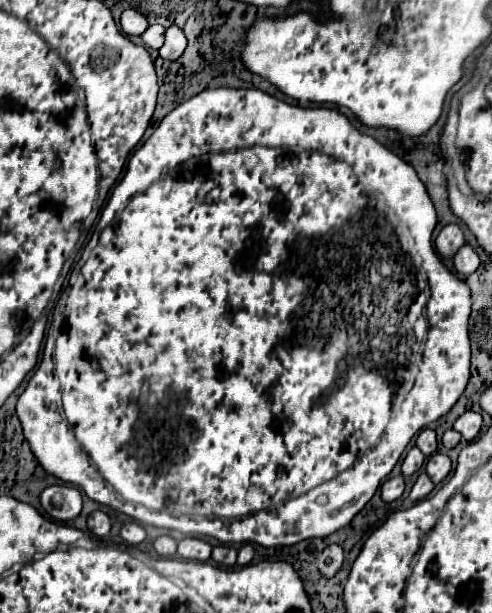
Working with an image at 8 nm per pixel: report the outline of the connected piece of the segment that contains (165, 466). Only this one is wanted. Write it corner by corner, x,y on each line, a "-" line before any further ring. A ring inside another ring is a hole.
223,87
223,89
201,91
199,95
191,97
189,101
181,103
171,113
167,113
165,119
155,129
155,133
131,155
125,177
113,189
111,199
109,199
109,203
107,203
107,207
103,211
101,219
103,221
107,219
107,221
105,221
105,227
103,227
103,231
99,235
97,247
91,251
87,263
83,265
77,283
73,285
73,289
69,289
69,295
67,295
67,301
65,301
65,307
63,307
63,313
61,313
61,319
63,319
61,327
57,331
49,329
49,341
45,345
43,361
37,367
37,371
33,373
27,389
17,399
17,417
21,421
23,437
29,443
31,453
35,455
35,459
39,461
39,465
47,473
59,477
61,481
77,485
81,491
85,491
85,495
89,499
93,499
93,501
97,501
101,505
107,505
107,507
111,507
115,511
121,511
121,513
137,519
143,525
175,529
175,531
181,531
185,535
207,535
207,537
217,539
219,543
259,543
261,547
295,545
295,543
299,543
303,539
327,537
327,535
335,533
337,529
351,523
351,519
375,495
379,483
393,471
395,463
399,461
399,457
407,449
413,435
417,431
421,431
423,427
427,427
429,423
443,417
445,413
449,413
449,409
457,403
457,399
465,391
465,385
469,381
469,357
471,357
471,341
469,341
471,291
469,291
469,285
463,279
453,275
443,265
443,261
439,259
439,255
433,249
433,229
435,229
435,223
437,223
437,215
435,215
435,207
433,207
433,203
431,203
431,199
429,199
429,195
425,191
425,185
421,183
421,179
417,177
417,173
415,173
415,169
411,165
401,161
395,153
391,153
387,147
377,143
373,137
361,135
349,123
349,119
345,115
341,115
341,113
337,113
333,109
323,109
323,107
319,107
319,109
301,109
301,107
295,107
295,105
287,105
285,101
281,101
281,99
277,99
277,97
269,95
269,93
265,93
265,91
259,91
259,89
225,89
-
307,149
315,149
319,153
307,151
-
283,157
289,159
287,169
283,169
283,173
271,175
269,165
275,165
275,161
283,159
-
393,175
395,175
395,183
389,181
-
279,193
283,193
283,197
285,197
285,209
279,215
273,215
273,203
275,203

